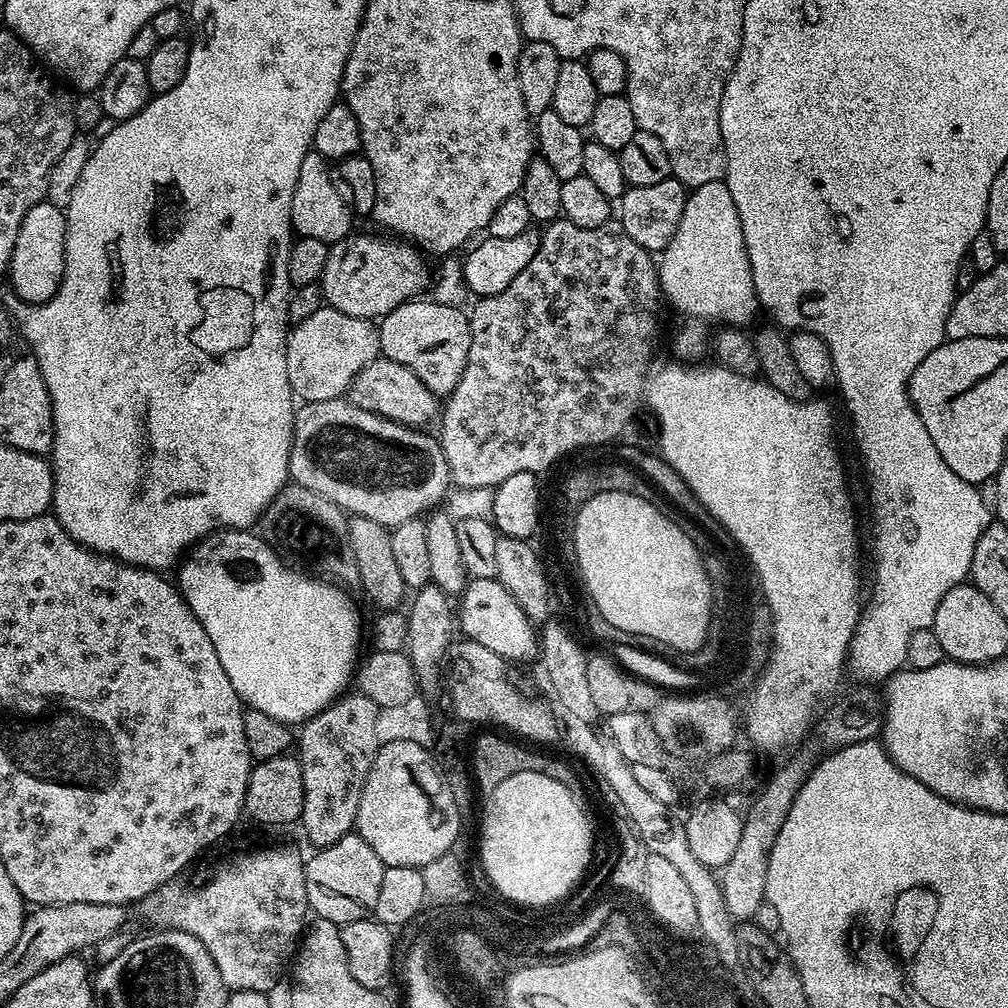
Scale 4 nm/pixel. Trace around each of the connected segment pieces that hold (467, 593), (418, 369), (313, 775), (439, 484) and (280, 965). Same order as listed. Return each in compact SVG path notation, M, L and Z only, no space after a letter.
M469 579L458 600L458 628L461 633L465 632L469 636L467 639L473 645L490 650L496 656L502 657L506 662L528 660L532 655L535 657L538 652L538 632L534 627L533 621L529 620L527 614L522 610L522 606L518 606L518 602L514 602L512 595L500 585L497 579Z
M417 298L398 306L378 324L383 359L406 366L437 397L447 397L458 386L470 354L469 317L460 312L455 304L438 304L431 298Z
M350 694L305 721L301 727L298 759L303 768L304 792L299 823L304 824L304 832L313 849L329 848L353 831L362 786L381 745L375 735L378 712L372 699Z
M344 398L314 400L303 407L296 412L296 424L292 428L288 470L295 483L334 502L337 509L345 508L352 516L374 518L374 522L391 530L402 522L431 513L450 489L446 454L435 435L427 436L419 427L399 424L362 410Z
M256 848L253 852L240 852L222 861L213 870L212 877L201 884L180 884L181 881L175 879L158 886L158 890L139 901L138 909L153 924L153 929L194 934L194 938L210 950L210 958L214 958L214 966L218 966L218 974L222 974L222 982L231 991L271 993L284 967L289 967L310 916L305 863L305 857L300 857L292 848Z

